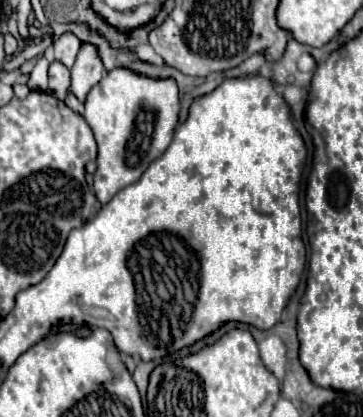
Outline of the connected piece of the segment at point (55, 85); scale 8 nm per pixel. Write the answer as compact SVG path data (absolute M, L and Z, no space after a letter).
M53 61L49 65L49 93L55 95L59 101L65 101L69 93L69 79L69 69L63 63Z

